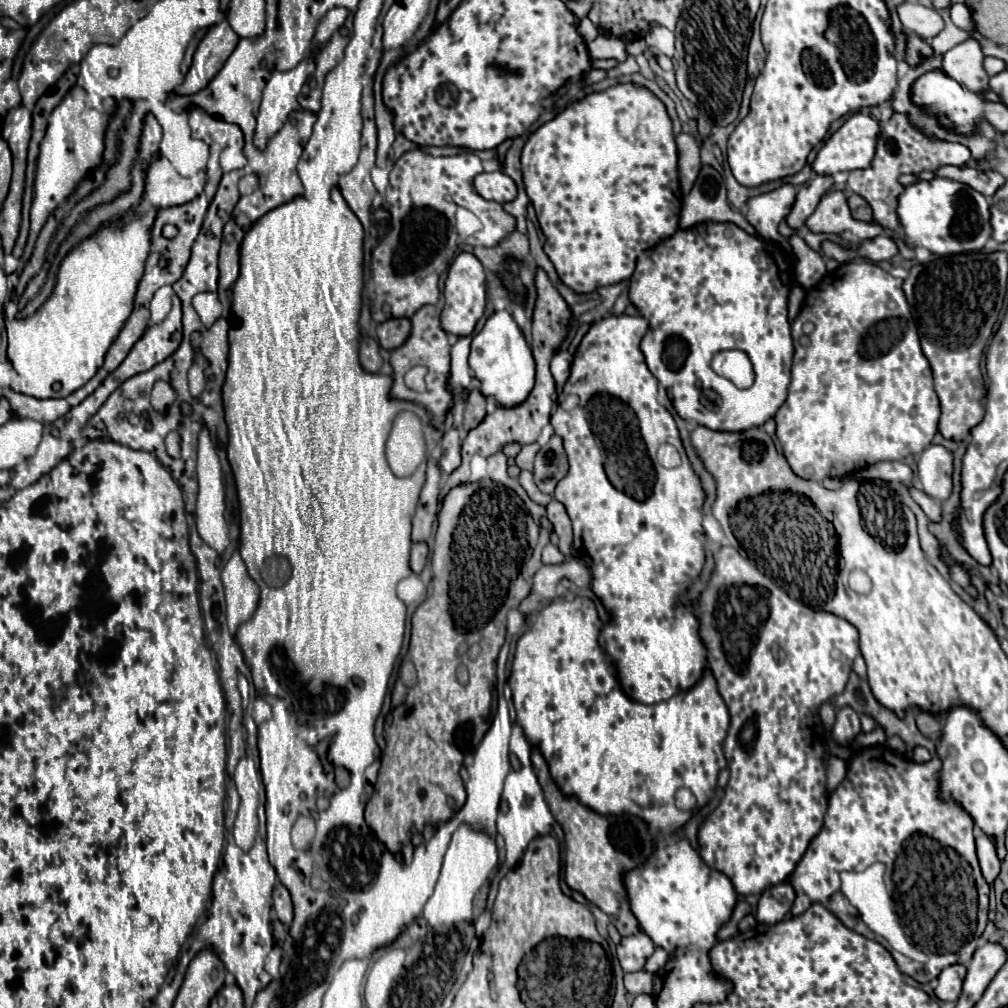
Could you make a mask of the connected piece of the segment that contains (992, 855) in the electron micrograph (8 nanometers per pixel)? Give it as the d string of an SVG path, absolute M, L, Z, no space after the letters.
M976 833L976 853L978 853L978 861L982 867L982 875L988 883L992 883L998 873L1000 873L1000 859L996 855L996 845L990 837L986 837L984 833Z

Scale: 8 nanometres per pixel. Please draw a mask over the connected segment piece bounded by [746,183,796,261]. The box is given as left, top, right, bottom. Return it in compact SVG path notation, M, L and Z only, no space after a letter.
M786 183L770 193L758 195L752 201L748 201L748 213L746 221L758 231L760 237L774 241L782 247L783 251L795 261L795 256L787 240L778 232L778 223L790 213L792 205L796 201L796 189L794 185Z

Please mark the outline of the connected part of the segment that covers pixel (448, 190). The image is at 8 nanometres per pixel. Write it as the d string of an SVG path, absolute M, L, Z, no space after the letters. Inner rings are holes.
M414 149L414 151L404 153L394 163L394 169L390 173L390 183L388 183L386 193L382 195L382 203L380 203L380 207L390 213L390 219L388 219L390 231L374 245L372 261L370 261L372 281L374 281L374 289L376 289L376 299L372 301L370 315L376 323L384 323L388 319L400 319L400 317L410 319L422 305L436 305L438 303L438 297L440 297L438 277L444 269L448 269L452 257L458 251L458 233L460 233L460 241L464 237L468 237L466 242L469 245L494 247L510 231L514 231L514 217L510 217L502 209L500 203L486 201L474 191L472 179L478 173L482 173L482 165L474 153L460 153L454 157L432 157L432 155L426 155L418 149ZM454 216L458 219L458 223L456 223L458 233L454 231L454 223L452 223Z

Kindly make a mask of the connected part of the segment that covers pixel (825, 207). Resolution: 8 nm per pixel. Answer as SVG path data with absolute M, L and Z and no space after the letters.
M830 191L820 199L816 211L806 219L806 227L812 233L850 231L858 237L862 233L862 242L884 234L883 227L876 222L867 223L852 219L848 203L846 203L846 193L840 193L840 191Z

